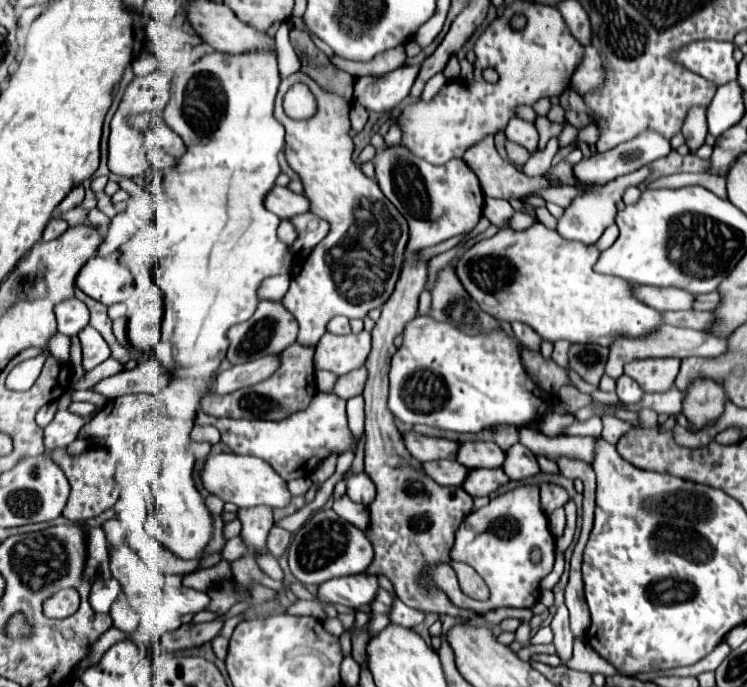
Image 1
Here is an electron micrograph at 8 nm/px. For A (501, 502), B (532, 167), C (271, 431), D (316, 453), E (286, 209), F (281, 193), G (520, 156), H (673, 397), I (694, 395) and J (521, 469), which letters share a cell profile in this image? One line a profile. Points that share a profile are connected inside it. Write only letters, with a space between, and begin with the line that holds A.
A
B
C D
E F
G
H
I
J

